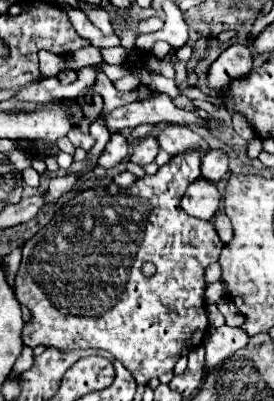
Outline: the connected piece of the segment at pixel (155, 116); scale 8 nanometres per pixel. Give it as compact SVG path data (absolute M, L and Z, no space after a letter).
M156 92L152 98L144 102L134 102L122 108L112 110L106 116L106 126L110 132L120 132L126 128L136 128L140 124L202 124L208 130L222 126L220 120L208 116L200 118L190 110L176 108L172 98L164 92Z

